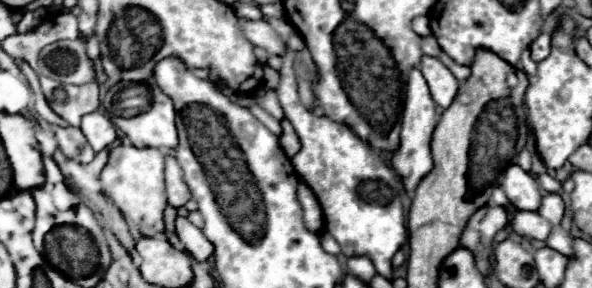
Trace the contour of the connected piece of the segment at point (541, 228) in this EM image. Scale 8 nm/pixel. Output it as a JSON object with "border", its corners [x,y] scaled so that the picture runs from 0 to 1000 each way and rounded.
{"border":[[[872,736],[872,750],[861,764],[858,792],[889,826],[905,826],[905,833],[922,833],[932,785],[905,736]]]}

